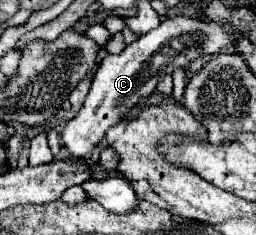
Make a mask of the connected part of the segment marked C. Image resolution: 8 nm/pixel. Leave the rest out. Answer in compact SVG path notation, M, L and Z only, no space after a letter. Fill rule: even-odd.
M169 17L157 29L127 45L119 55L109 53L97 69L83 107L63 127L61 141L65 149L77 159L89 159L93 147L105 139L105 131L119 123L119 119L123 119L123 115L133 109L139 99L155 93L157 81L165 73L173 73L173 69L185 67L197 57L217 55L219 51L235 53L235 35L225 31L219 23L201 17Z

